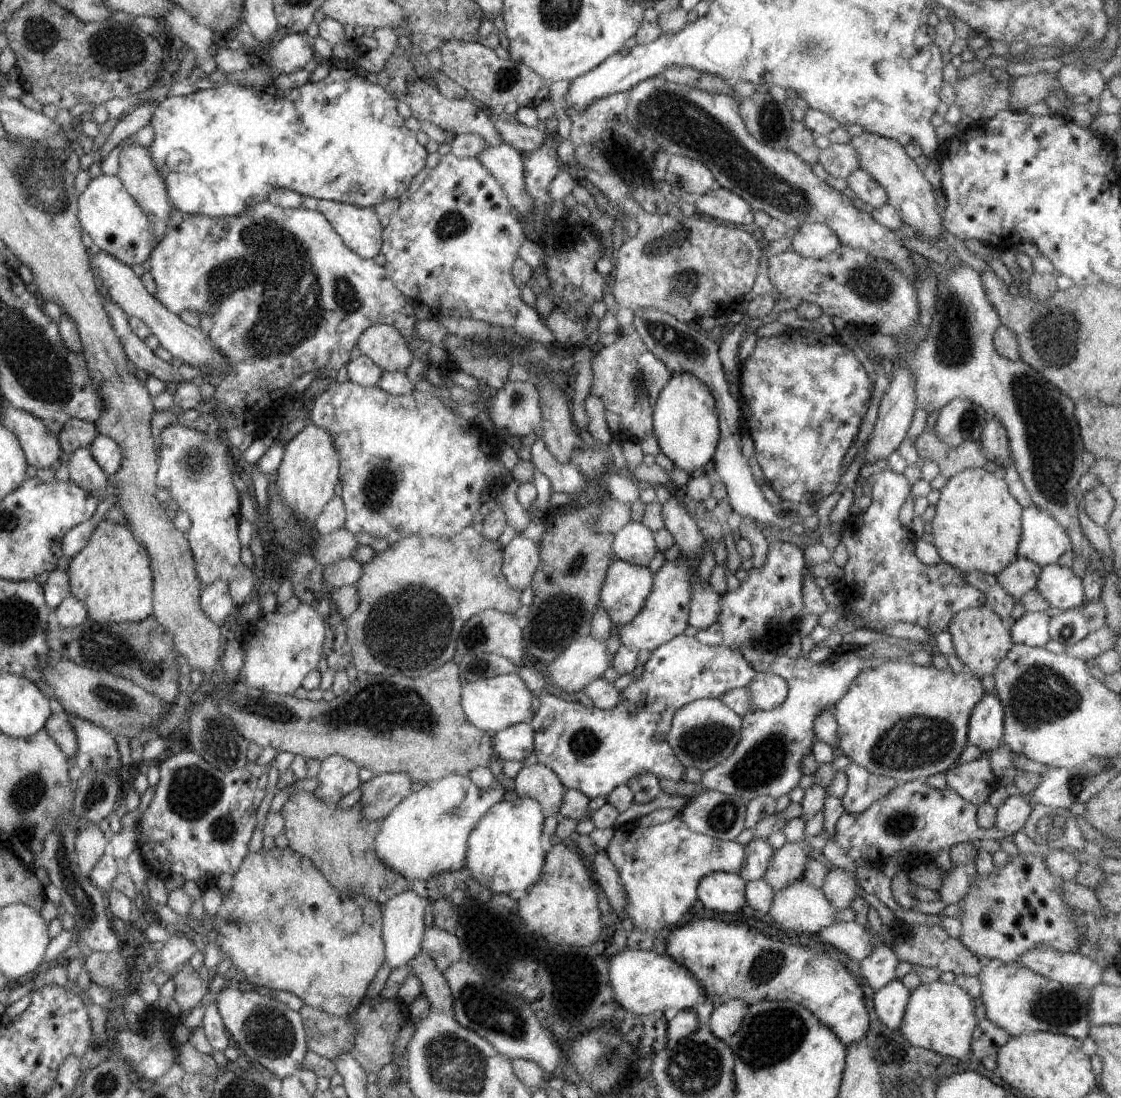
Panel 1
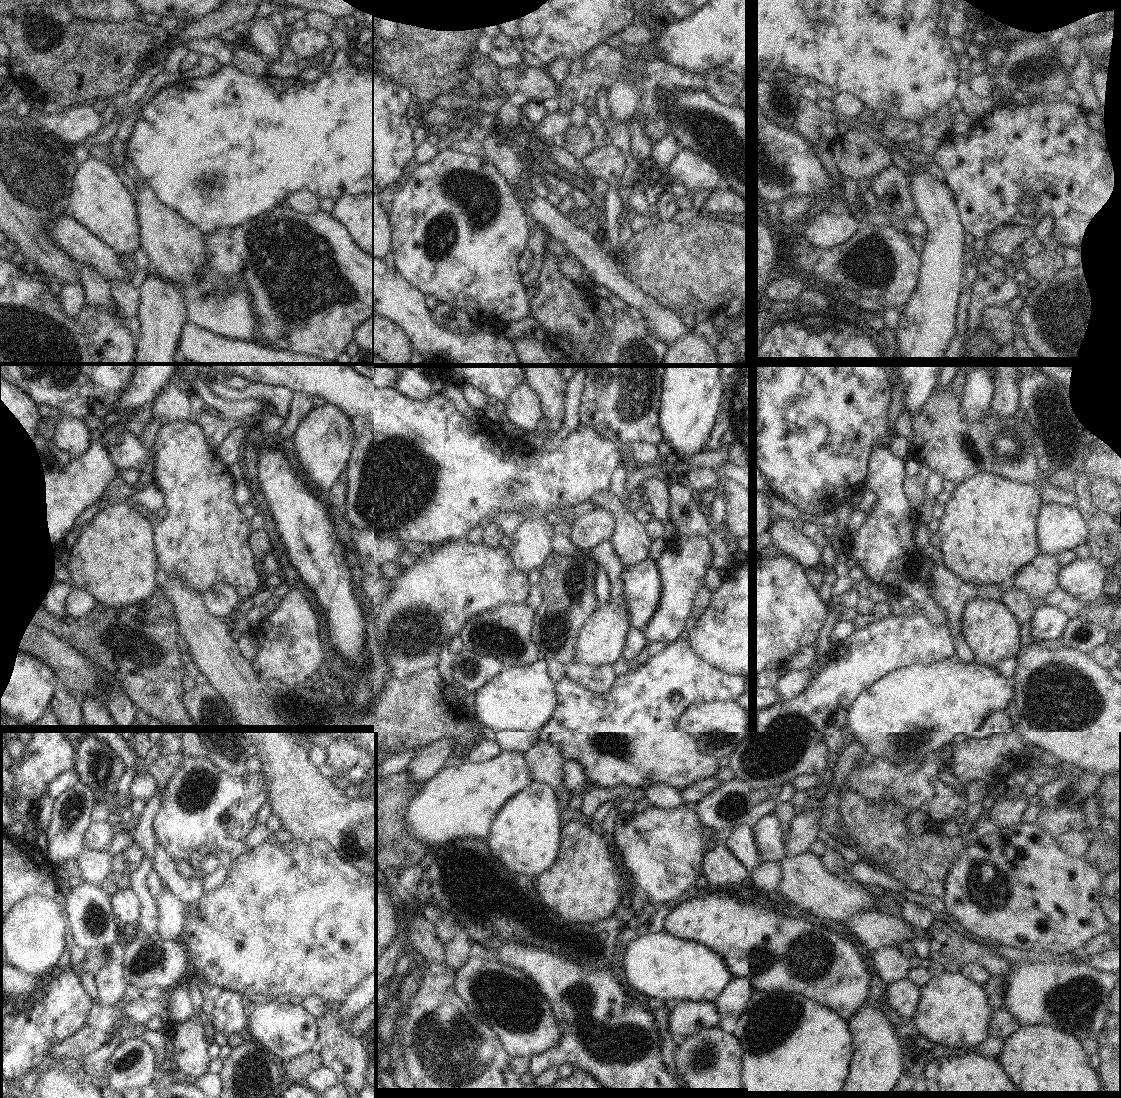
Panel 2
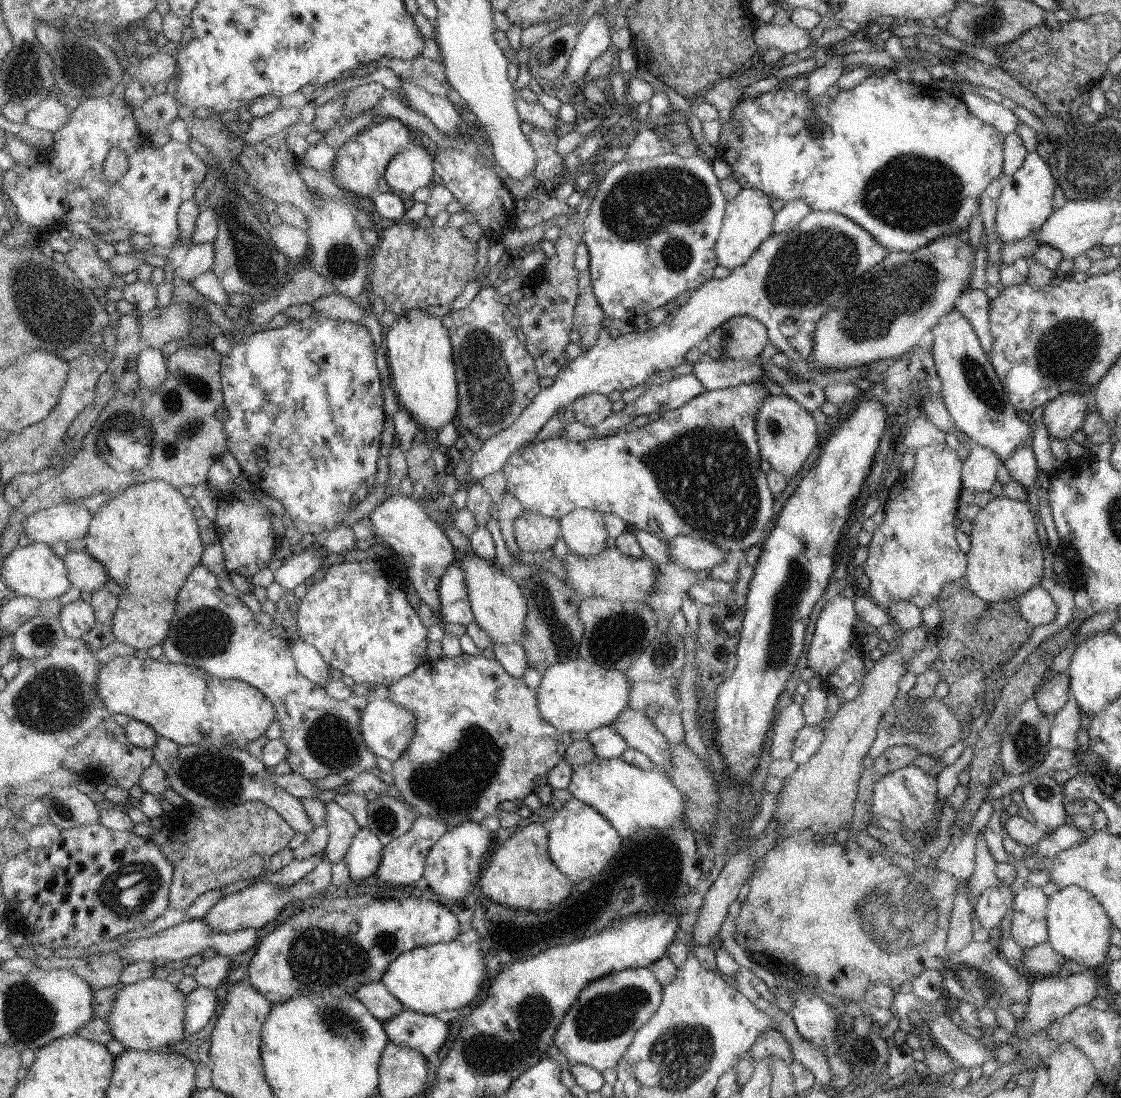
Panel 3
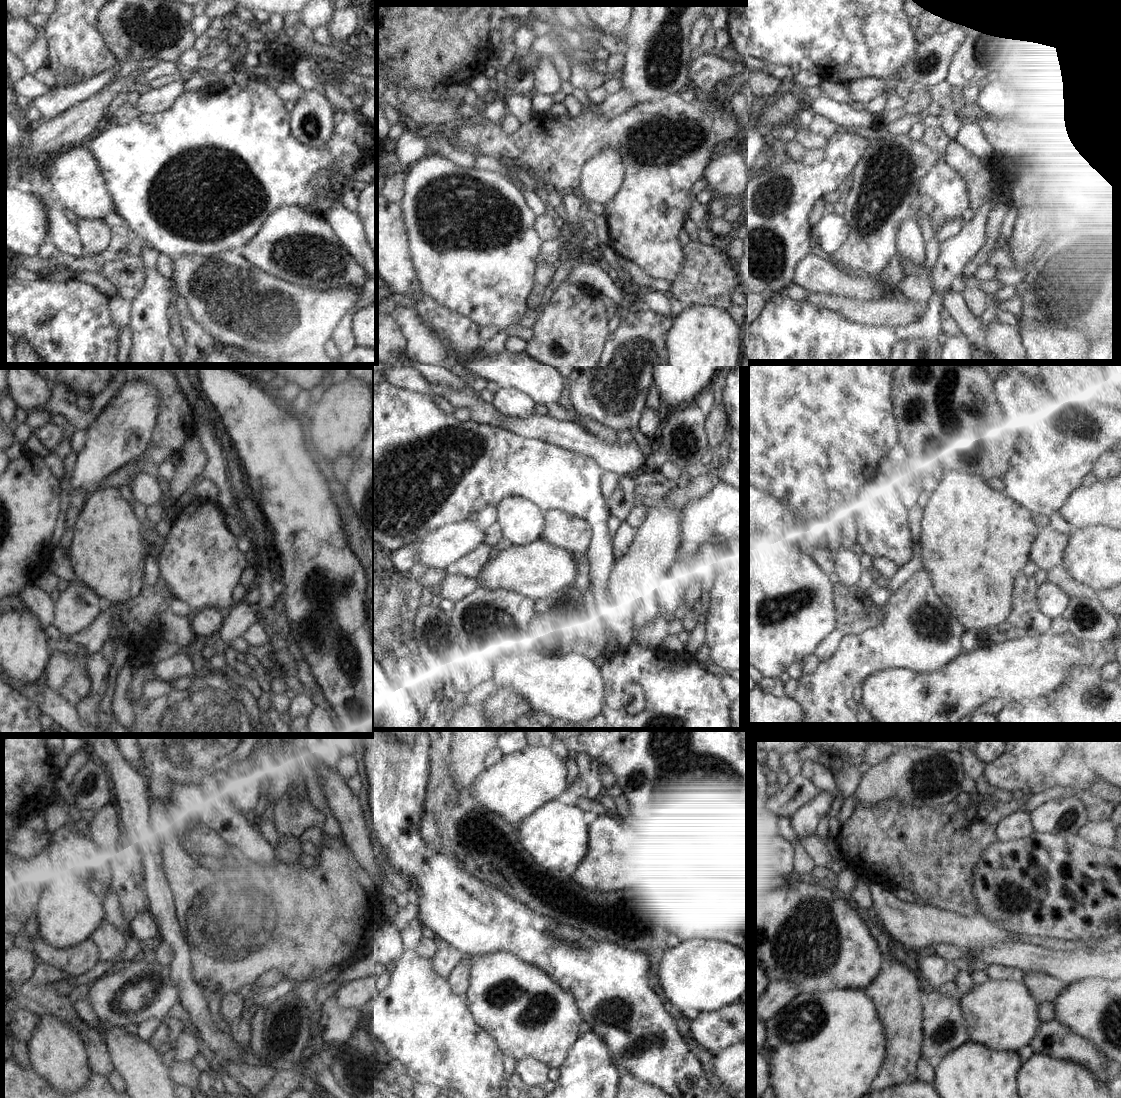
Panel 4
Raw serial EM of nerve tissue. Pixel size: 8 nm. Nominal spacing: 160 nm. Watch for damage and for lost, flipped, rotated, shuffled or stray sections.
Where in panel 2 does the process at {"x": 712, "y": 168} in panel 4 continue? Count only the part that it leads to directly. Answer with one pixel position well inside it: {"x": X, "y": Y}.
{"x": 689, "y": 168}

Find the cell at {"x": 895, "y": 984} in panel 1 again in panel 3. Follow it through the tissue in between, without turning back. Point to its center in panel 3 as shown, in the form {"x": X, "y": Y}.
{"x": 201, "y": 1005}

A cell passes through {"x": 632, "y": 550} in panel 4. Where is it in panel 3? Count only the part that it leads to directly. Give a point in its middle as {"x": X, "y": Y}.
{"x": 498, "y": 606}

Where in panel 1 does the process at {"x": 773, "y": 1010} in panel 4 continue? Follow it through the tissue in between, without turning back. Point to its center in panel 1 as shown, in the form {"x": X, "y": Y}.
{"x": 725, "y": 1022}

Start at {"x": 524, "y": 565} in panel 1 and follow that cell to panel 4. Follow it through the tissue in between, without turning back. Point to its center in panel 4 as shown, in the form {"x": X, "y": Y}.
{"x": 520, "y": 521}

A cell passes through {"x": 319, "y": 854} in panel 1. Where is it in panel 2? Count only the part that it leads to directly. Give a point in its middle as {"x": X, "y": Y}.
{"x": 368, "y": 832}

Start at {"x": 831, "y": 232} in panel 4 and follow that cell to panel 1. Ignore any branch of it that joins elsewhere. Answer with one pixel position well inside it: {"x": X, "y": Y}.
{"x": 814, "y": 241}

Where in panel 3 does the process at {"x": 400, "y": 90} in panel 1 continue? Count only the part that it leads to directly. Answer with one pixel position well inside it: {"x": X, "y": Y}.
{"x": 689, "y": 31}

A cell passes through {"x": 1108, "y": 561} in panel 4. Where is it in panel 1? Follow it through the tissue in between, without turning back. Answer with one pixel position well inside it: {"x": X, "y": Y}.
{"x": 1060, "y": 586}

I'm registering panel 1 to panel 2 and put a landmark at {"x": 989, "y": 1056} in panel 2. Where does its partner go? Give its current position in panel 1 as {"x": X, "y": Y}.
{"x": 992, "y": 1063}

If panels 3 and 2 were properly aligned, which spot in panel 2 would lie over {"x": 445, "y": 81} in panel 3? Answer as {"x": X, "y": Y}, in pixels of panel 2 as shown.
{"x": 673, "y": 77}

